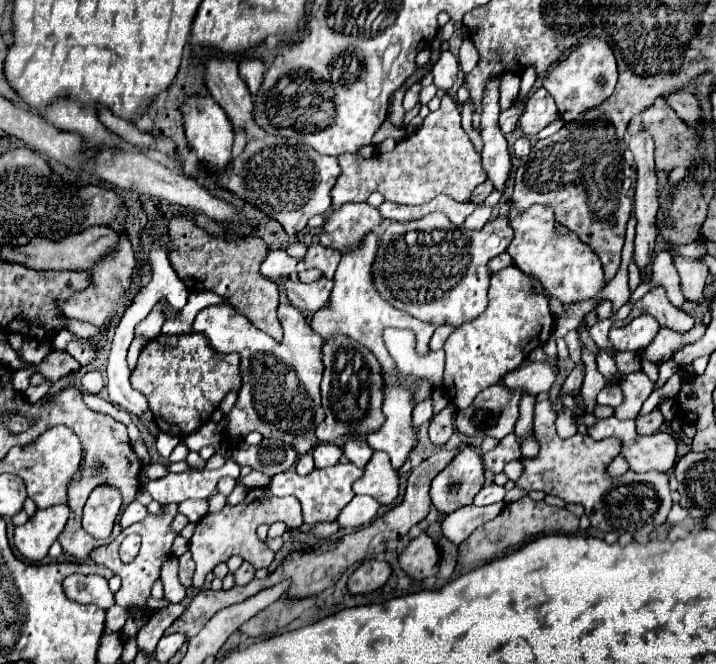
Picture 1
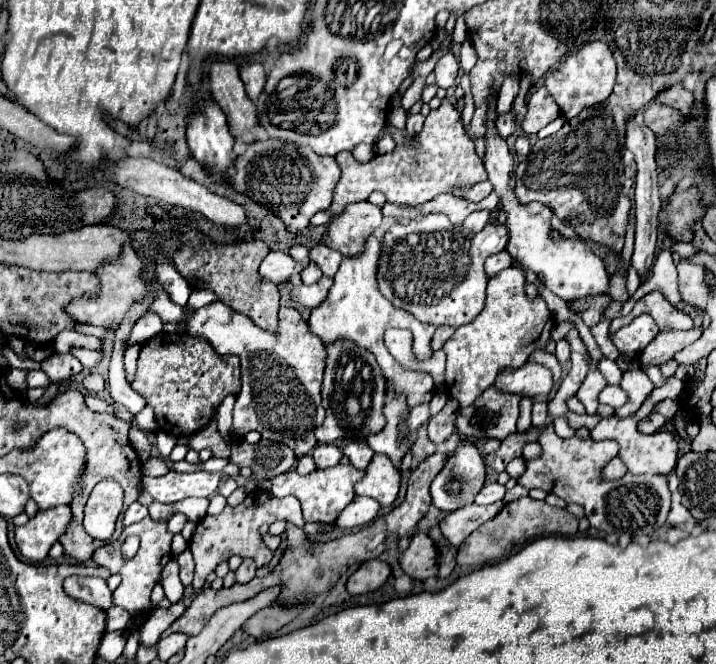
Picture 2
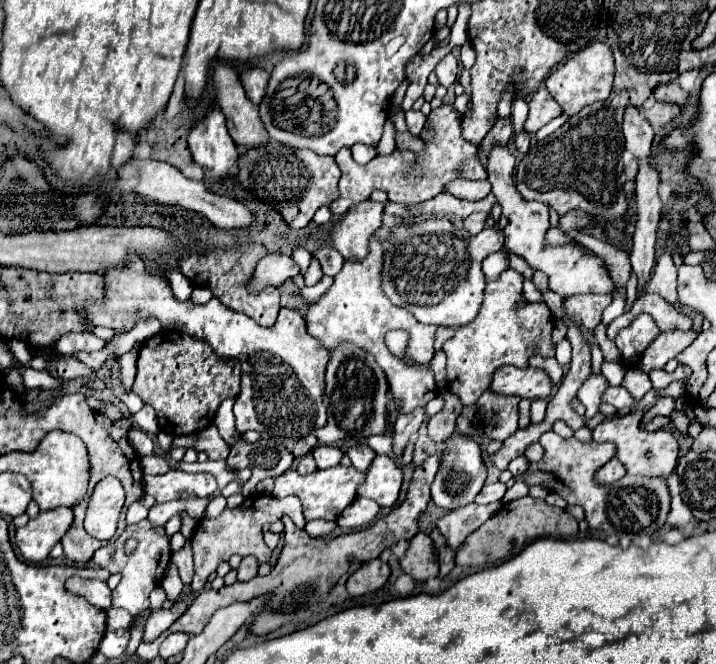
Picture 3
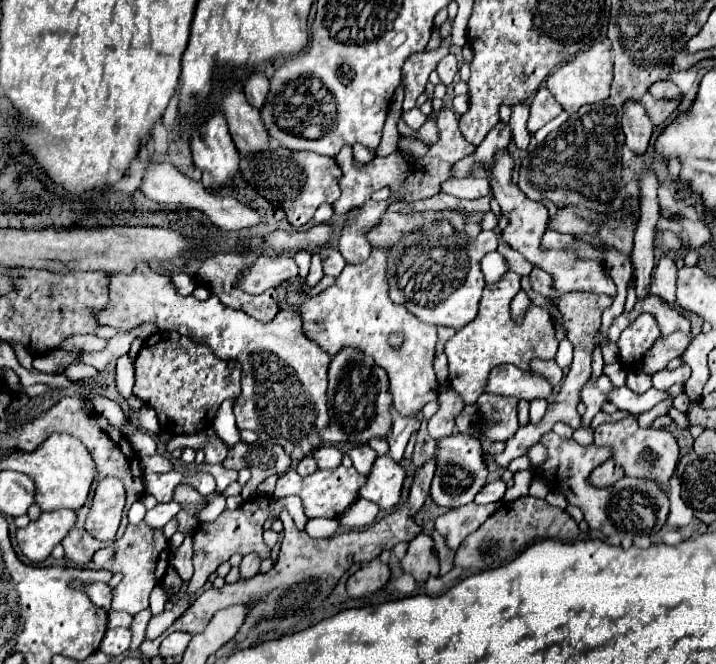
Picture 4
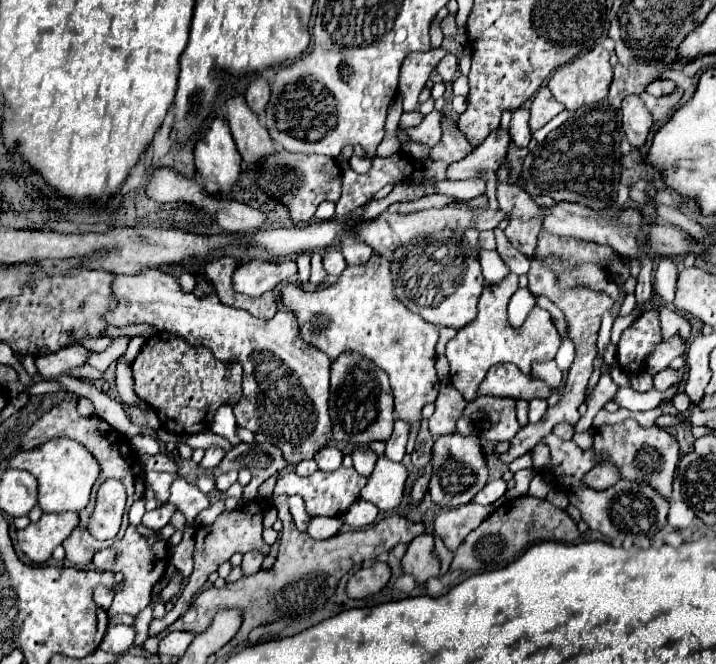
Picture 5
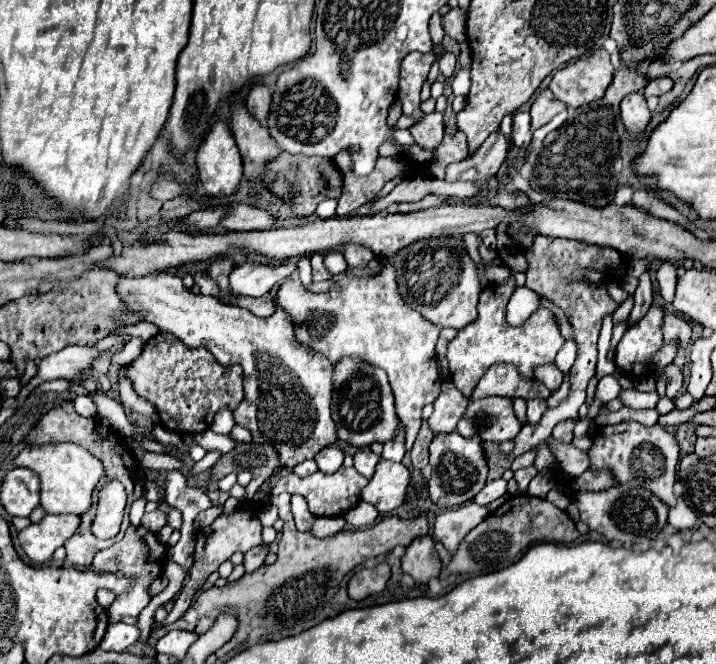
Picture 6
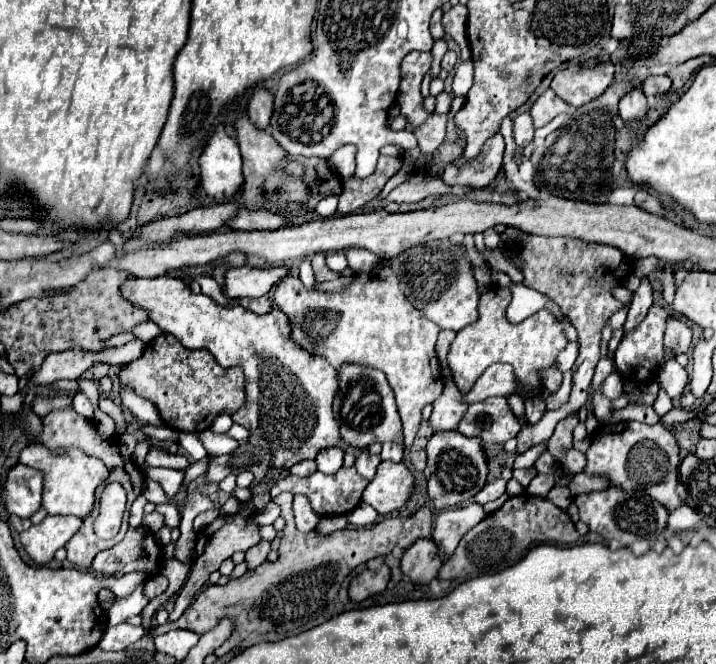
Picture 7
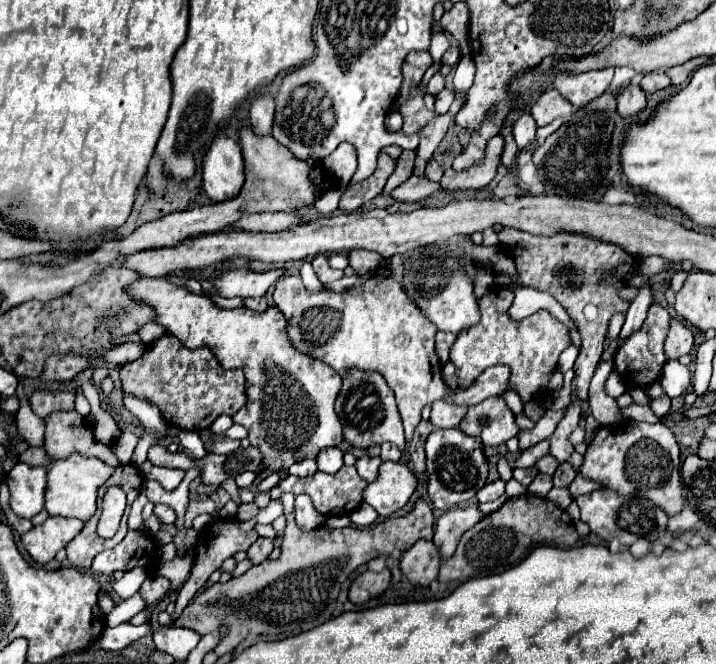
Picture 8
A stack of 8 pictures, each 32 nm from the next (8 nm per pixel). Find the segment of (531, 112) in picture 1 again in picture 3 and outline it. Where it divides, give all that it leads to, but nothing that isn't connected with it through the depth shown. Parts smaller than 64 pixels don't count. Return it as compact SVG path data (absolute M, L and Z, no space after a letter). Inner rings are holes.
M540 86L534 92L534 96L532 96L532 100L530 100L528 106L530 106L530 114L528 114L528 120L524 124L524 128L526 128L528 134L538 132L550 120L554 120L556 116L562 114L562 108L556 104L556 100L550 96L550 92L544 86Z

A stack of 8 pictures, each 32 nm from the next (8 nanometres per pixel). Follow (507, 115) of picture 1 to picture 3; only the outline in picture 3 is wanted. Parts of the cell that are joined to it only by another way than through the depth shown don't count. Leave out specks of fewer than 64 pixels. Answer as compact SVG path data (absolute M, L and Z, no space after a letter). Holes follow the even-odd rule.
M498 118L498 122L492 126L492 130L488 132L488 136L484 138L484 142L482 142L482 156L484 158L488 158L488 152L492 150L492 144L508 144L508 140L510 140L510 136L514 134L514 130L512 130L512 124L510 124L510 120L502 120L502 118Z

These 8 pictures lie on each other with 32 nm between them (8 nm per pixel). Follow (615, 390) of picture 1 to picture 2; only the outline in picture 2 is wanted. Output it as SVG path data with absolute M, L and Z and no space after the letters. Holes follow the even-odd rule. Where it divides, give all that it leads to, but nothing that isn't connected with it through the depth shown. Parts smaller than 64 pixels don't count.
M606 386L600 392L600 402L610 404L614 408L620 408L620 406L624 406L628 402L628 394L620 386Z

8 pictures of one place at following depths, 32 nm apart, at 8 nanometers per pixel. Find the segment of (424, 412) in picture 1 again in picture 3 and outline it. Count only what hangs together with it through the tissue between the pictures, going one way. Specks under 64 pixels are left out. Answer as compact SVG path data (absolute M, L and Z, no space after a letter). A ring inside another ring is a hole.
M424 408L416 410L414 414L408 414L408 416L400 416L396 414L396 424L394 424L394 430L392 430L392 442L394 442L394 452L396 452L396 460L402 458L402 452L408 444L408 438L410 434L418 432L420 424L424 422Z

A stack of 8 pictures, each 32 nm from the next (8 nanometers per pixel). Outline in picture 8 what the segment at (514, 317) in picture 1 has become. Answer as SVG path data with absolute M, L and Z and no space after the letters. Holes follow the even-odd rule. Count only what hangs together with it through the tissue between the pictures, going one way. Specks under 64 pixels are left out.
M496 288L480 298L480 312L482 312L480 324L468 328L466 332L460 332L450 350L450 360L458 370L458 386L466 388L488 366L504 364L510 366L512 390L520 394L524 404L544 400L542 394L548 392L548 382L558 364L558 356L572 344L570 332L548 310L538 310L536 314L516 322L508 314L510 306L512 306L512 290L508 288Z

